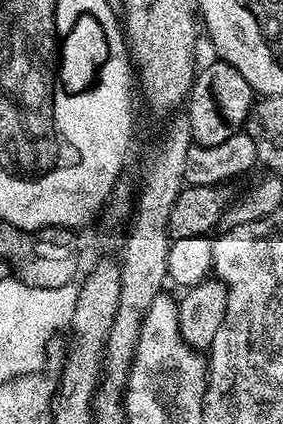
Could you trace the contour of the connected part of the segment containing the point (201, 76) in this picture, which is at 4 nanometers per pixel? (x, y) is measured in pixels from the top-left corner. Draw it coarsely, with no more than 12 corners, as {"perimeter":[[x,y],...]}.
{"perimeter":[[223,61],[197,70],[186,97],[198,147],[241,134],[254,92]]}

